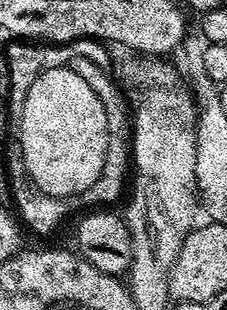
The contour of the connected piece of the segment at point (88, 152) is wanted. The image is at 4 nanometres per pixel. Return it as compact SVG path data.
M61 66L34 78L26 102L18 113L20 120L20 155L28 177L40 191L51 196L83 197L84 192L102 174L110 137L106 106L87 75L79 76L75 67Z

